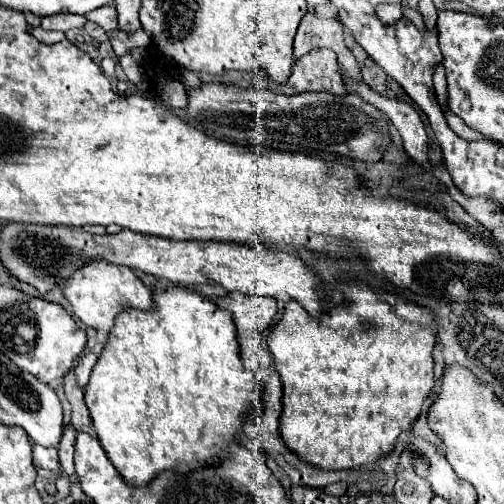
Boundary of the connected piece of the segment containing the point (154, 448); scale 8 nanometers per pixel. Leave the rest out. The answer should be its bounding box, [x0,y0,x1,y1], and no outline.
[85,287,264,487]

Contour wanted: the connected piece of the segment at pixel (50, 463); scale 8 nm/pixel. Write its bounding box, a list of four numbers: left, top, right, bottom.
[33,445,59,469]

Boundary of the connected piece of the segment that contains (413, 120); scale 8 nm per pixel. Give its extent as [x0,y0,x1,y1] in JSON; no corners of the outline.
[343,79,429,165]

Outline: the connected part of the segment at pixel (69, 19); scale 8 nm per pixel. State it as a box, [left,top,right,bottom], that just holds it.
[41,13,87,31]

